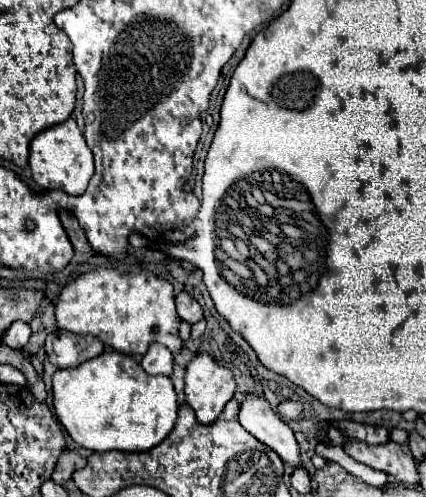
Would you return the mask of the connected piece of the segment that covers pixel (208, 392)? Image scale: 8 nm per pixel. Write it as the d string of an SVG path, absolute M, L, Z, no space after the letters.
M197 353L185 367L185 397L195 409L197 421L213 423L225 403L235 393L235 379L229 369L219 365L211 355Z

